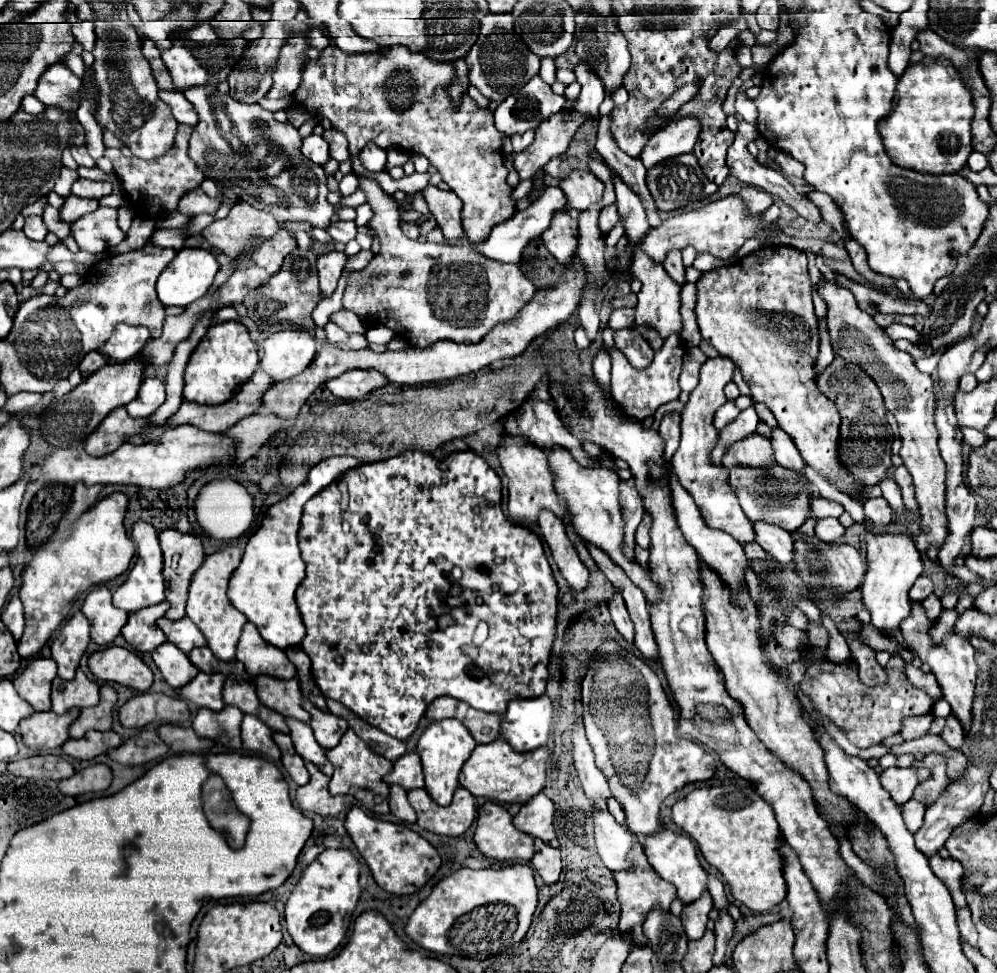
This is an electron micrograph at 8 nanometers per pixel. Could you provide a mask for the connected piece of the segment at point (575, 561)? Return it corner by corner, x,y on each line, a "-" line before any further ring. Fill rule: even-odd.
542,510
538,516
538,524
540,524
542,536
544,536
560,572
562,572
562,576
570,584
570,588
584,590
588,584
588,570
580,562
572,542
566,536
564,520
554,516
550,510

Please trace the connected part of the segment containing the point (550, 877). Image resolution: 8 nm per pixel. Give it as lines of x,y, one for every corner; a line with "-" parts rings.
536,838
536,854
534,858
530,860
532,868
538,870
538,874
542,876
542,880
546,884
554,884
558,882
560,878
560,872
562,872
562,866
560,866
560,850
544,844
542,840

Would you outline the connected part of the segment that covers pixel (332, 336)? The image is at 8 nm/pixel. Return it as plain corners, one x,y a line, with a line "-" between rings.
328,322
324,330
328,334
328,342
332,342
332,344
348,344
348,340
350,340
350,334
344,332
340,326
336,326
334,322

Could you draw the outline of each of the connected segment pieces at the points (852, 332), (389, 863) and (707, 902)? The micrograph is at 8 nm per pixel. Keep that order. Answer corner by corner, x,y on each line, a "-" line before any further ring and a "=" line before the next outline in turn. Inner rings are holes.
824,282
820,286
820,294
828,304
828,326
830,326
830,338
832,348
838,356
844,360
850,360
852,364
858,364
880,388
884,396
886,408
896,416
896,422
900,426
900,438
902,438
902,450
900,456
904,460
904,466
914,478
916,486
916,500
920,504
920,516
922,516
922,528
916,538
916,546
920,552
926,552
930,546
940,548
946,540
948,522
946,522
946,466
938,450
938,432
934,426
934,382
928,374
920,372
908,352
902,352
894,346
890,336
880,328
874,318
866,312
862,312
852,296
850,290
836,286
834,282
=
352,808
344,822
348,836
356,844
358,852
366,860
376,884
390,894
414,894
420,890
440,868
440,856
436,848
424,840
420,834
412,832
404,824
394,824
386,820
376,820
368,816
362,808
=
704,892
698,900
684,904
680,918
682,918
682,924
684,924
690,940
696,940
704,934
706,922
708,922
708,912
712,910
712,906
714,906
714,902
708,892

